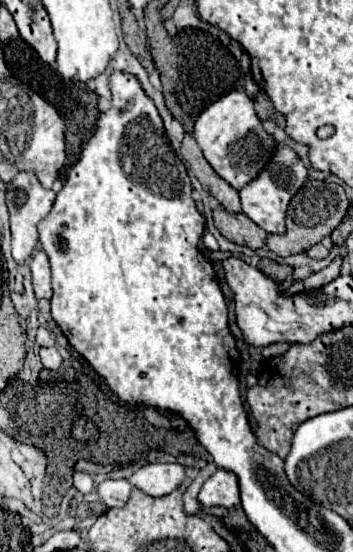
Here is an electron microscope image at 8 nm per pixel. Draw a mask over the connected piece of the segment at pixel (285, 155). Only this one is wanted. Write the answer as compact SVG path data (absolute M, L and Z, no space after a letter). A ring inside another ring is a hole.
M275 143L271 161L265 163L265 167L259 171L259 175L253 181L249 181L243 189L239 189L243 213L249 219L253 219L267 233L285 231L287 205L289 205L291 197L297 193L297 189L303 185L305 179L307 179L307 165L299 159L299 155L291 147Z

